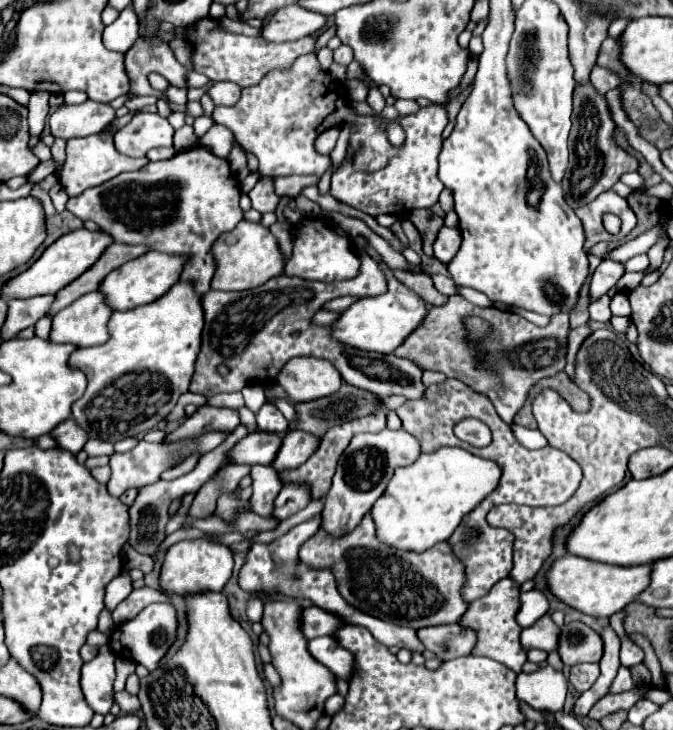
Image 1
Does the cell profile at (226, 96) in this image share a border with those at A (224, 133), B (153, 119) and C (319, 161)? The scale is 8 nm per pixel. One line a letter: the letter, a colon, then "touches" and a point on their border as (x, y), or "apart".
A: apart
B: apart
C: touches (232, 104)

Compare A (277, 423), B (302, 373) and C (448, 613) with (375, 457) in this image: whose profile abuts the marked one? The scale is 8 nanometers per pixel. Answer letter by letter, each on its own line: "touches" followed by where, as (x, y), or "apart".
A: apart
B: apart
C: touches (344, 534)

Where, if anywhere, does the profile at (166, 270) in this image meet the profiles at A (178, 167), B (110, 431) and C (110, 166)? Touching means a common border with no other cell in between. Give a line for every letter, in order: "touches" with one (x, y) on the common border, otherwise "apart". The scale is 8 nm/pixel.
A: touches (172, 254)
B: touches (147, 302)
C: apart

